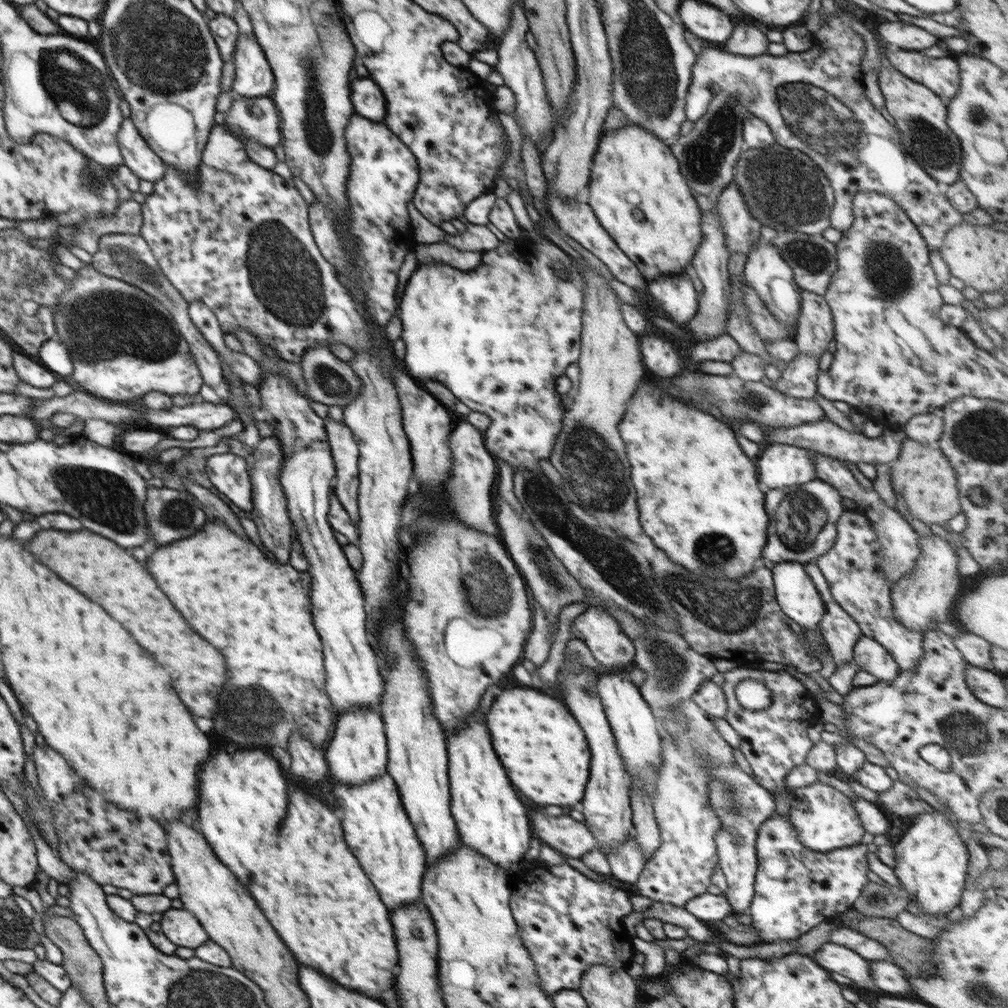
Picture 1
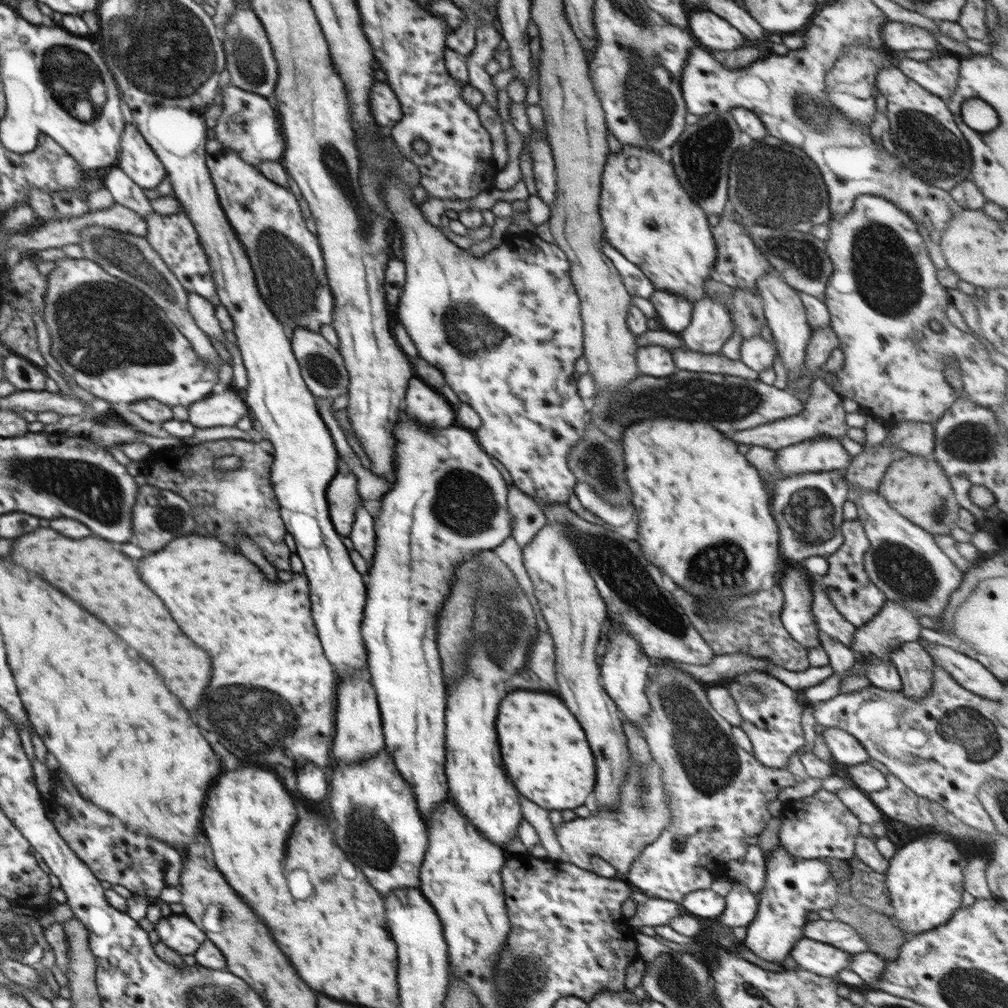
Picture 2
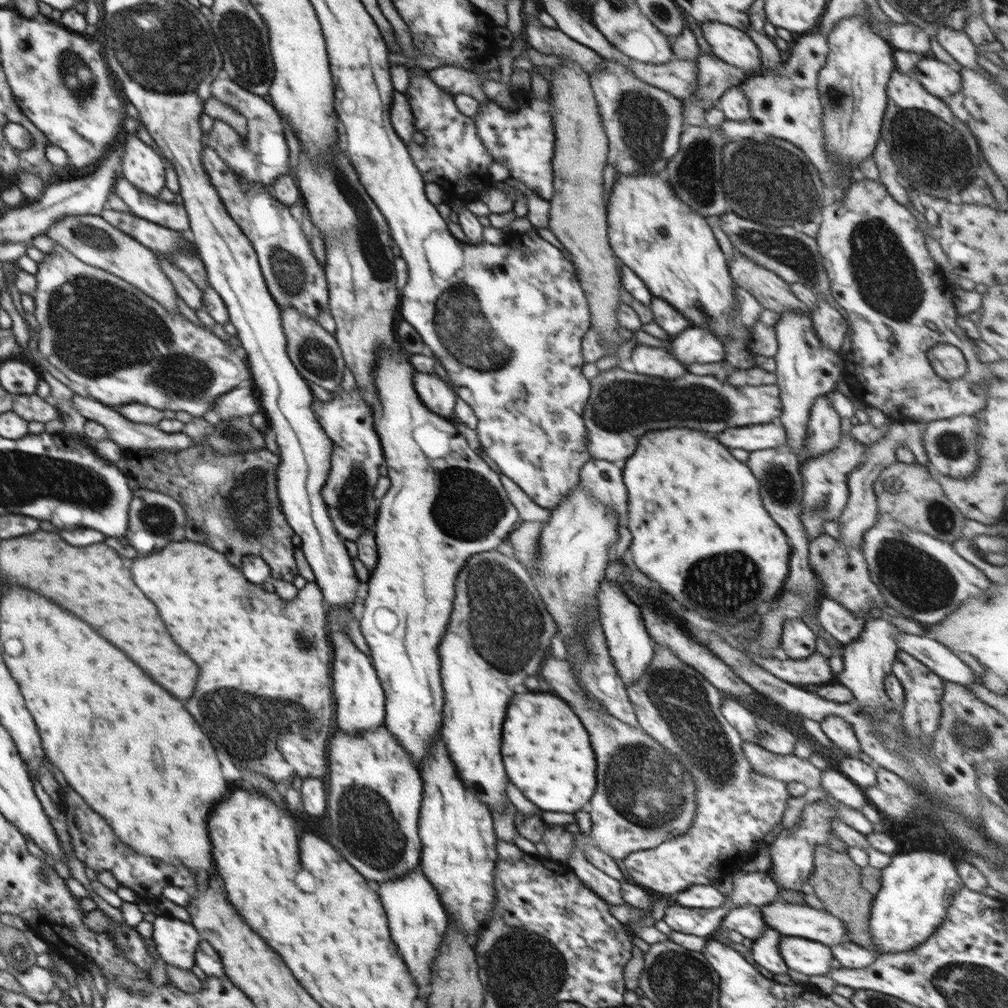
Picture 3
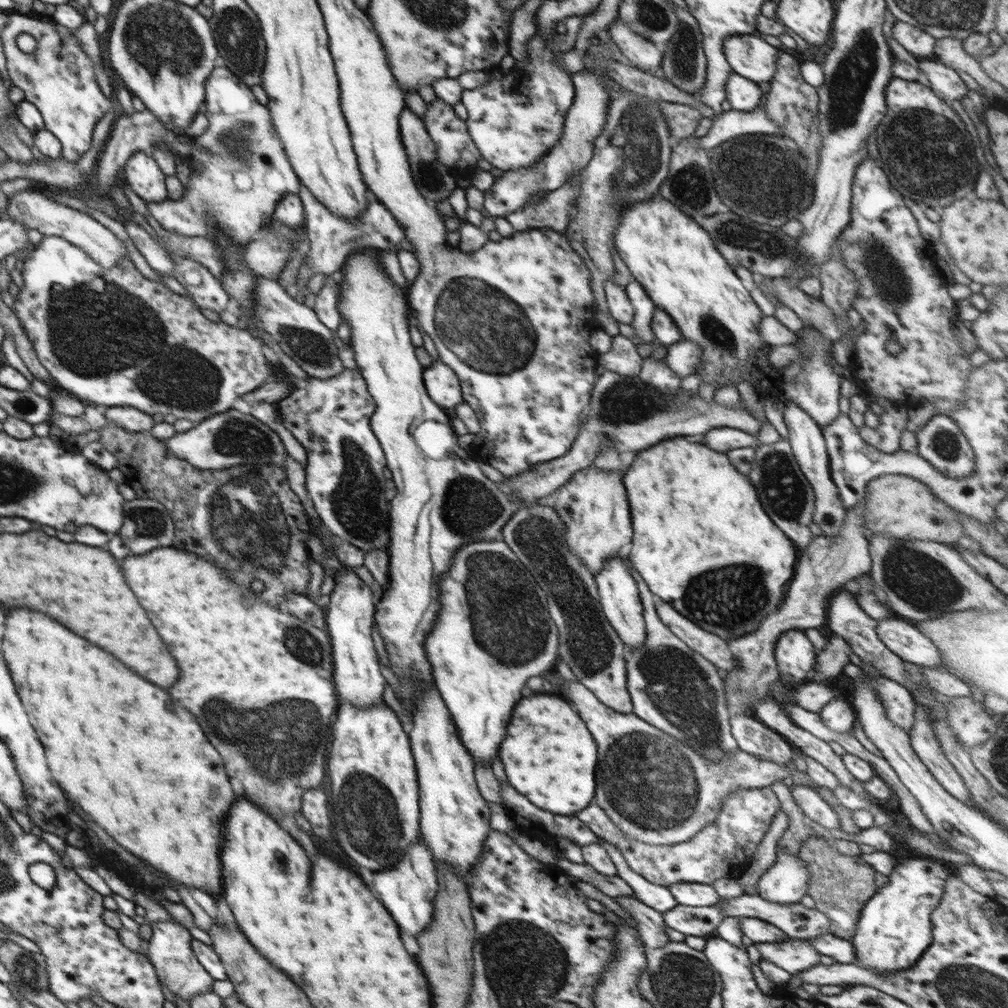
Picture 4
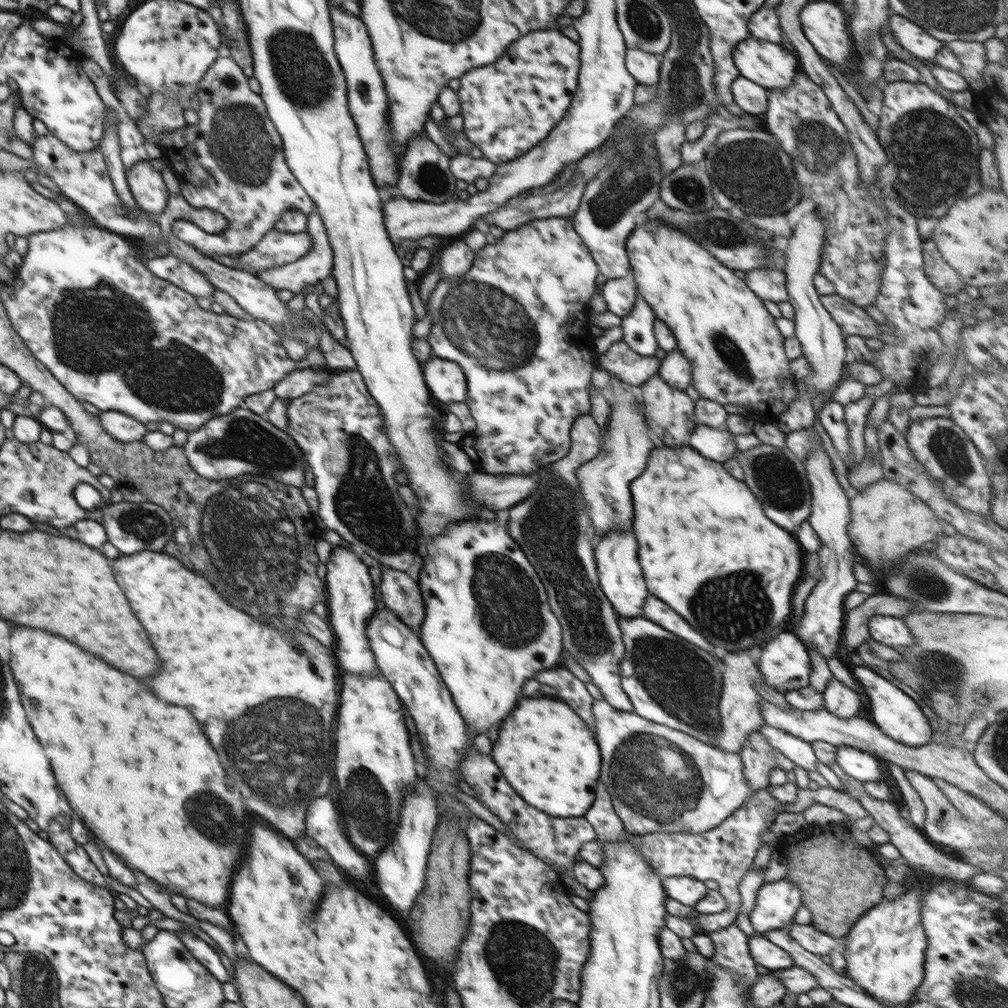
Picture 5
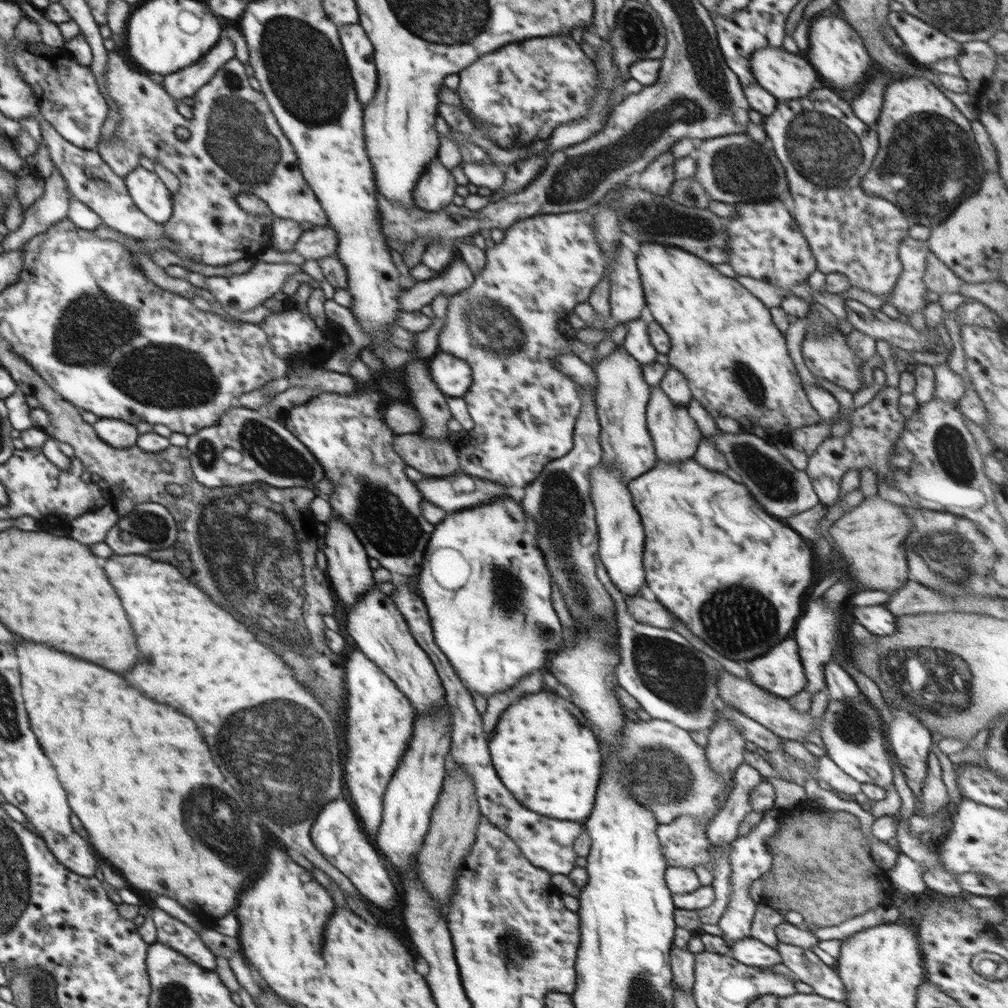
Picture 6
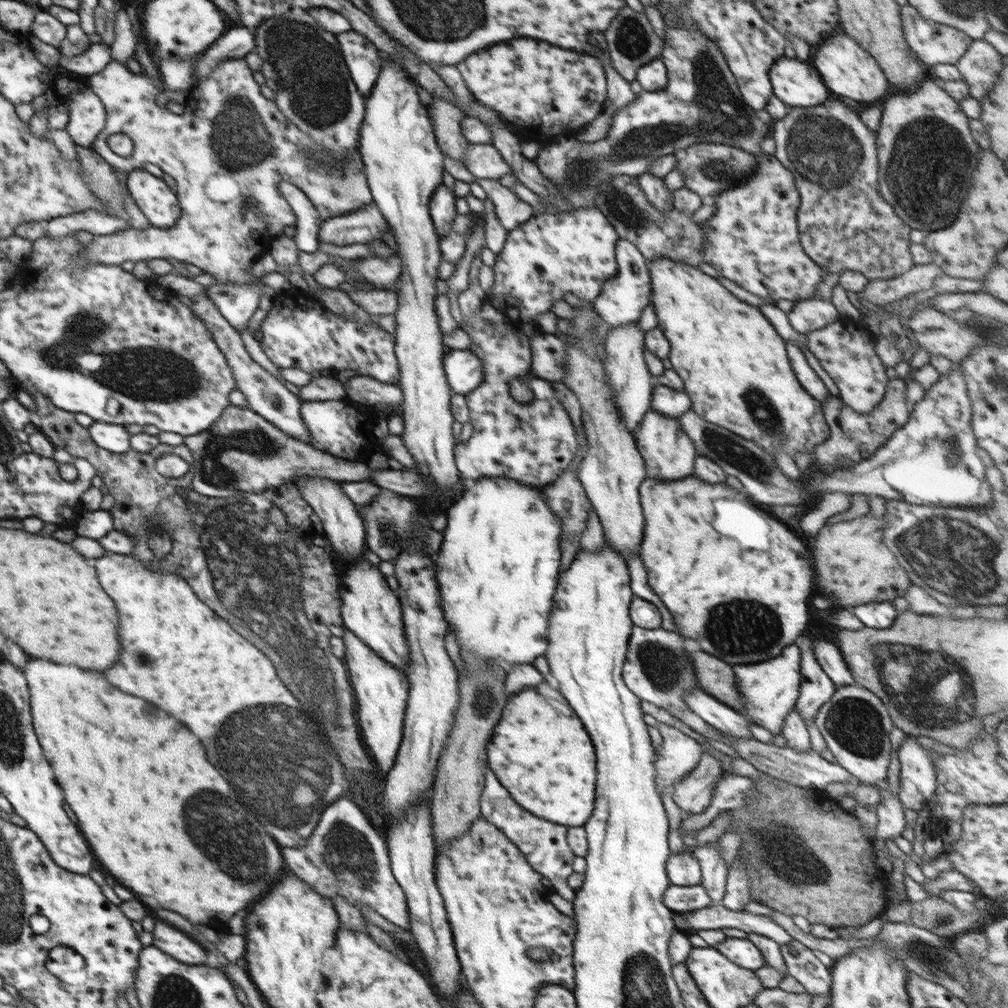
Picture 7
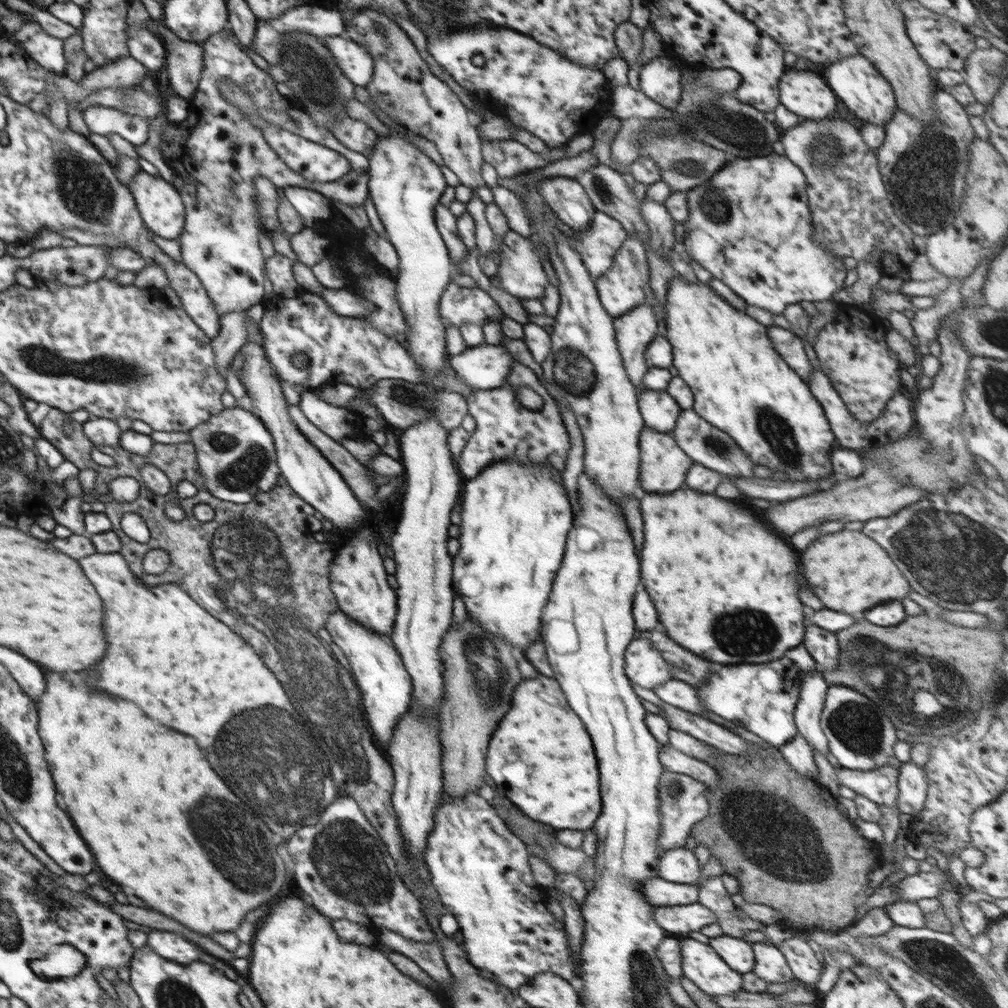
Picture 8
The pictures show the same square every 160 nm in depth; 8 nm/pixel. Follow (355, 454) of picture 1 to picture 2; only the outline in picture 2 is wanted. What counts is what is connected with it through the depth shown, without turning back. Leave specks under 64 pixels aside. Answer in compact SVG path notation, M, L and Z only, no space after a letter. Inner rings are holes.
M362 501L359 502L349 537L354 544L354 549L362 555L369 565L373 561L376 548L375 527L375 518L364 509Z

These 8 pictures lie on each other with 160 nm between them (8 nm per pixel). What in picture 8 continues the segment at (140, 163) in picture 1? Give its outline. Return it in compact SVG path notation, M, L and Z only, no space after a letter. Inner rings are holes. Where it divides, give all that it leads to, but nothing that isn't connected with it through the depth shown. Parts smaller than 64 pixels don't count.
M140 170L131 178L129 189L144 225L162 238L178 239L184 229L185 206L183 197L176 187L162 179L161 176L152 176Z

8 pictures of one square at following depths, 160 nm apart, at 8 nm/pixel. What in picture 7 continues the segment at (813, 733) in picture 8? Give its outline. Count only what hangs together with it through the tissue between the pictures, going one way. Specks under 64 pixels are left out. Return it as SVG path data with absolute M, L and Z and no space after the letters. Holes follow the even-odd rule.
M802 643L800 650L801 682L795 710L802 715L805 722L811 722L822 706L832 698L838 686L822 670L810 643Z

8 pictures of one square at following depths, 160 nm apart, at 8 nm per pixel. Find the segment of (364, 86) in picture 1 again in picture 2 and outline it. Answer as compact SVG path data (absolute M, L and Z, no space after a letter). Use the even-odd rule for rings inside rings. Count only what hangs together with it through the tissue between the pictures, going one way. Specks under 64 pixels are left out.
M374 82L370 89L370 114L380 127L390 130L403 117L400 102L386 83Z

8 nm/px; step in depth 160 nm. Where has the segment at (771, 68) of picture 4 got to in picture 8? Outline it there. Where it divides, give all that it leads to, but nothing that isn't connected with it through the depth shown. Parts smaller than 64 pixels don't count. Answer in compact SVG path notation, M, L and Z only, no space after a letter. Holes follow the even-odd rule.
M788 67L784 70L784 75L780 77L779 100L780 103L788 109L788 111L802 116L802 118L810 118L810 120L823 120L836 114L837 97L828 87L828 84L822 78L816 76L814 69L804 71L794 70Z

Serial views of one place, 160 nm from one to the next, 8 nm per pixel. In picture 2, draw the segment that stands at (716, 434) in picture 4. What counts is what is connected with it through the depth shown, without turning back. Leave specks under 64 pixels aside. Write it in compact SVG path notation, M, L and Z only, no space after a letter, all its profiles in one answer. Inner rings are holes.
M816 376L810 385L809 398L800 414L738 431L732 436L732 440L748 444L748 446L758 445L775 451L820 435L834 437L840 441L841 436L846 435L849 429L846 417L847 413L842 407L841 396L822 377Z

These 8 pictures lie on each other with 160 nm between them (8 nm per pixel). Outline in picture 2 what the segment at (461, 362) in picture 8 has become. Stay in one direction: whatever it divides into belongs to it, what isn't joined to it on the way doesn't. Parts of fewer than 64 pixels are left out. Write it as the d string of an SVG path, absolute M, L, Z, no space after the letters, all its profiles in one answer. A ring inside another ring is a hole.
M412 376L406 387L404 411L409 419L419 422L421 425L436 428L448 428L455 422L455 410L450 408L444 396L440 392L432 390L418 376Z

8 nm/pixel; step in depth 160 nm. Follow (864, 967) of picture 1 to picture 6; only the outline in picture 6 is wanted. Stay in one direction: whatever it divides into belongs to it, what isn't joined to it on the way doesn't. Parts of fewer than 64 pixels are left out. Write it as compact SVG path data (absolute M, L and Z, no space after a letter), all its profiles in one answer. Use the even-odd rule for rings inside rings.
M752 937L737 940L731 951L732 958L751 967L771 967L782 963L782 957L775 948Z

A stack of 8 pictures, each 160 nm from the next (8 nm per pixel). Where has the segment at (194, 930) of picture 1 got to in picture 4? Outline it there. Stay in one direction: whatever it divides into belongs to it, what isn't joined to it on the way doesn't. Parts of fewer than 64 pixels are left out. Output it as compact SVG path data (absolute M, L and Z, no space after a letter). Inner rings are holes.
M176 921L150 922L152 928L152 936L148 940L148 948L146 948L149 961L155 968L158 980L164 984L170 992L177 994L186 1002L190 1002L190 996L195 994L204 994L205 992L213 992L212 984L215 978L212 978L206 969L199 963L194 951L191 947L193 939L188 929L180 925Z

